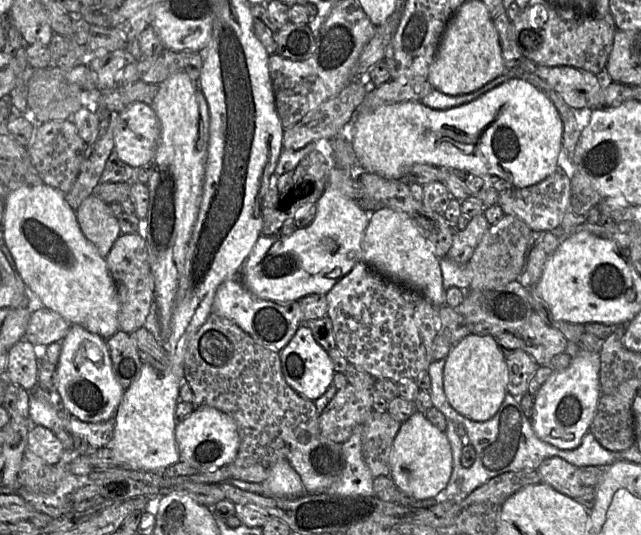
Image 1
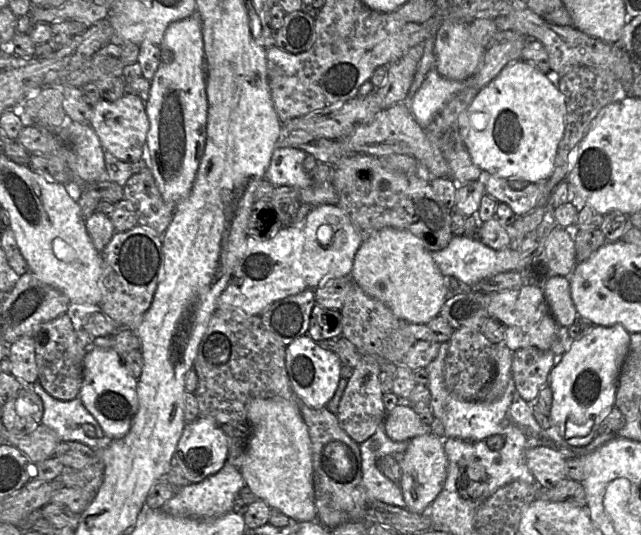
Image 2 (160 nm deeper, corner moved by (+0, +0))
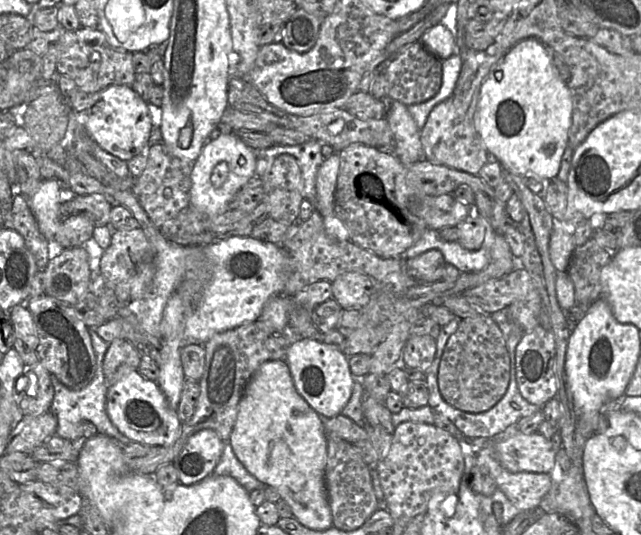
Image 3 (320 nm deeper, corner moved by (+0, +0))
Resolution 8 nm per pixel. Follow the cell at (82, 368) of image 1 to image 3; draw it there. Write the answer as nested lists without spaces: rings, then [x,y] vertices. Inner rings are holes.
[[[131,371],[108,386],[106,411],[117,429],[134,442],[148,446],[169,447],[182,433],[176,410],[169,407],[156,382],[147,380],[138,371]]]

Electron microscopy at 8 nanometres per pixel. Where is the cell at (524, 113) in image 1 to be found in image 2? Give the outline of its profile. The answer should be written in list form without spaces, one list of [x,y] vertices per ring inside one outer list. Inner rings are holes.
[[[518,60],[505,66],[478,92],[469,106],[460,114],[458,123],[469,155],[482,172],[529,183],[545,182],[553,173],[558,146],[565,132],[565,97],[544,72],[524,60]]]

